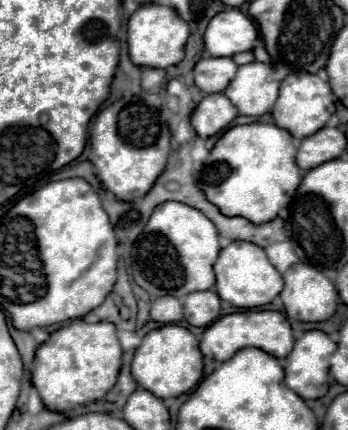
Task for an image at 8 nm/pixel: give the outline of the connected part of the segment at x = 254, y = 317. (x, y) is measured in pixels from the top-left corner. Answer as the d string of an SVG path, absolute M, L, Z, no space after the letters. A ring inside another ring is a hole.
M262 309L262 311L236 311L236 313L216 319L204 331L202 341L200 341L200 351L206 359L228 361L236 351L240 351L244 347L258 347L274 357L288 357L292 351L292 345L294 345L292 329L290 329L290 323L284 317L284 313Z

